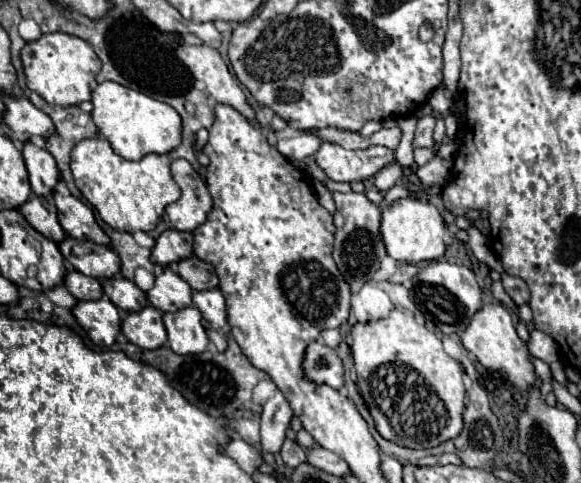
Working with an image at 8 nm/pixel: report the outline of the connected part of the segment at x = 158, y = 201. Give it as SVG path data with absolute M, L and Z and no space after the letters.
M105 138L81 140L71 152L71 174L75 178L75 186L99 212L101 220L119 232L153 230L165 206L181 196L170 165L169 157L159 154L147 154L137 162L125 160L113 152L111 144Z

